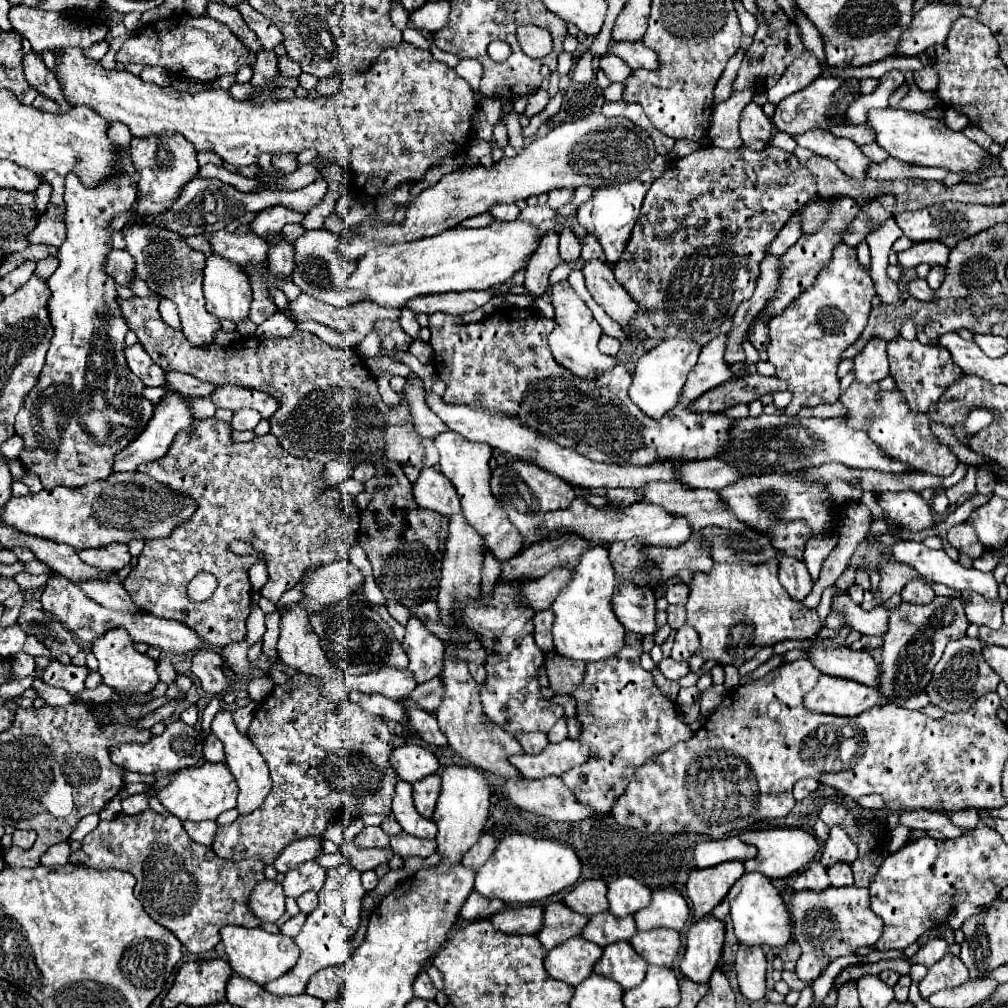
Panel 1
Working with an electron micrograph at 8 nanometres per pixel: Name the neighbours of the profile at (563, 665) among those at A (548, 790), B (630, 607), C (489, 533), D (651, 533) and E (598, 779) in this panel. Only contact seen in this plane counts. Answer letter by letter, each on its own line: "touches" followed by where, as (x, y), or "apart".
A: apart
B: apart
C: apart
D: apart
E: touches (582, 681)

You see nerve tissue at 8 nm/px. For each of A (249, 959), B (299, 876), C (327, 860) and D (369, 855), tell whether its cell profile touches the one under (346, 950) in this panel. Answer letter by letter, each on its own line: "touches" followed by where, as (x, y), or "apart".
A: touches (291, 968)
B: touches (324, 880)
C: touches (337, 866)
D: touches (354, 867)

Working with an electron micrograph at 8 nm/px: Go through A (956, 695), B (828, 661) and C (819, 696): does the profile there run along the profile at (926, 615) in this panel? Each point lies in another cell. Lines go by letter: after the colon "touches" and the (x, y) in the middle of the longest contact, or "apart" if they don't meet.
A: touches (940, 659)
B: touches (879, 674)
C: touches (881, 694)

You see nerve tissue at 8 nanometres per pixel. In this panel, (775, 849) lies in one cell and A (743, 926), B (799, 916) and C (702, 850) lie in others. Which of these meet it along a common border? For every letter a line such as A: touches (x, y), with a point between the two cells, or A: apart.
A: touches (759, 873)
B: apart
C: touches (750, 844)

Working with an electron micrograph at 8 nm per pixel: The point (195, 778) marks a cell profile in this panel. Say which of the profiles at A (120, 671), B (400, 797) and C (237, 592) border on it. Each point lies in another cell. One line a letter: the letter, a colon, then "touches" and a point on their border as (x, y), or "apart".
A: apart
B: apart
C: apart

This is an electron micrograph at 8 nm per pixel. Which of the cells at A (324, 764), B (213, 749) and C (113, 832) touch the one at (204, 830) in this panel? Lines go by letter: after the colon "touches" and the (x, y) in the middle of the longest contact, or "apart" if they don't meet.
A: touches (214, 836)
B: apart
C: touches (193, 839)

